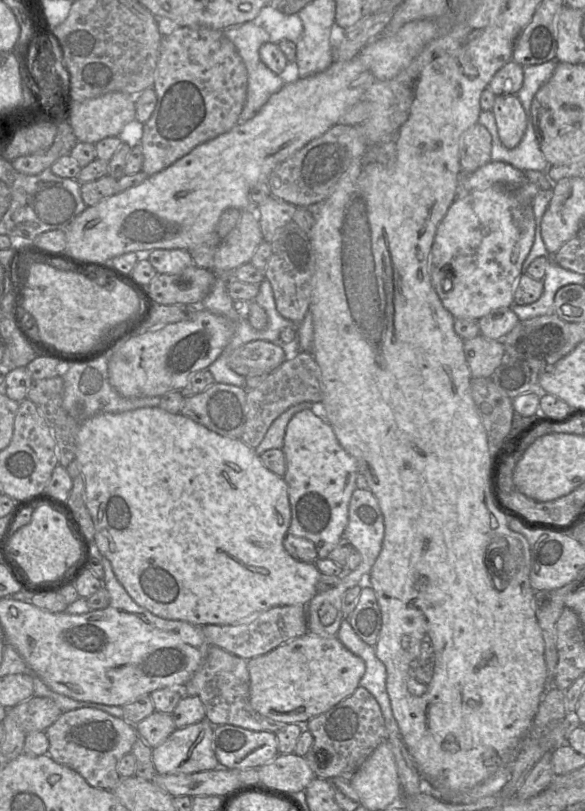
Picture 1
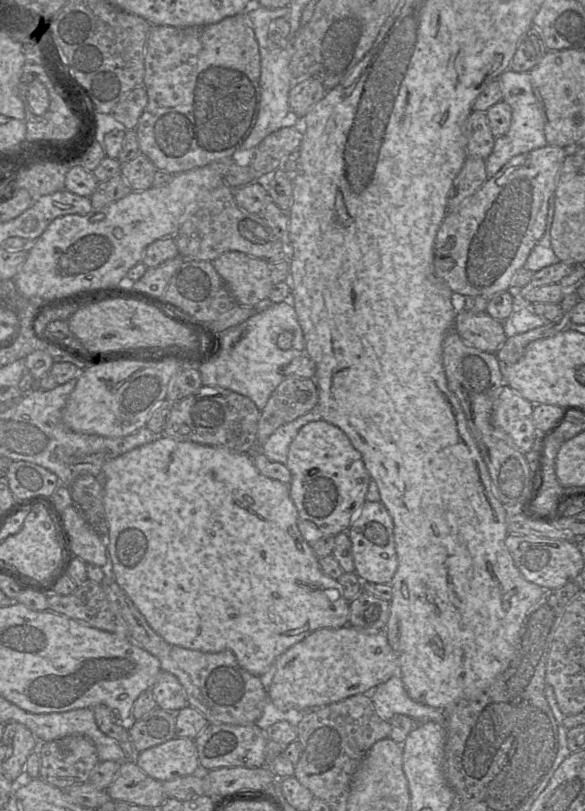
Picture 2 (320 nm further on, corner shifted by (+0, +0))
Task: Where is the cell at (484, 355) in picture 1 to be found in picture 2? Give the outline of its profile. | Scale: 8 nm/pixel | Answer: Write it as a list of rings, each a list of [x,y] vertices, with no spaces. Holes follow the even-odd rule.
[[[459,303],[454,330],[466,344],[487,353],[496,353],[507,339],[500,321],[486,312],[460,310]]]

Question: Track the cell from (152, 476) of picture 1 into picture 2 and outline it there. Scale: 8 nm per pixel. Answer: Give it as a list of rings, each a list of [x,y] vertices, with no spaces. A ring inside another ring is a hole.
[[[159,435],[152,442],[105,462],[102,466],[102,487],[108,524],[106,547],[109,573],[149,626],[169,644],[212,653],[230,650],[243,669],[255,676],[267,678],[276,658],[312,632],[320,628],[342,628],[349,625],[350,602],[345,599],[338,581],[323,573],[319,558],[301,535],[297,526],[298,510],[290,497],[289,485],[262,475],[255,467],[251,454]]]

